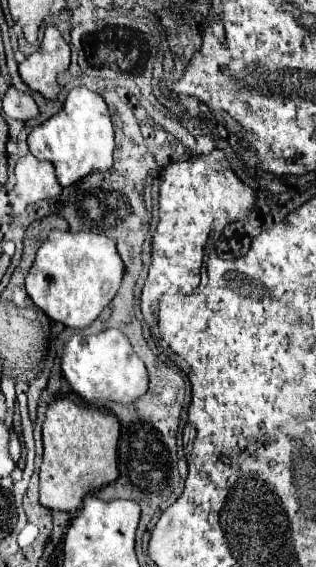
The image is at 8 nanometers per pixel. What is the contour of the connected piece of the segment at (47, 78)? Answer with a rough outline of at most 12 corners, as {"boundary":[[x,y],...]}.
{"boundary":[[48,25],[44,39],[20,65],[22,81],[56,99],[58,73],[70,47]]}

